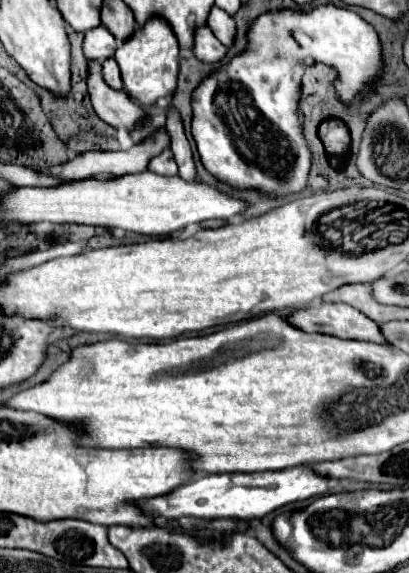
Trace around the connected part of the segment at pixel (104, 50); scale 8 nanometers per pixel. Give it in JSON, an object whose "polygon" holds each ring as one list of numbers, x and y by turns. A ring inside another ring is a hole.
{"polygon":[[93,27,93,31,85,33,85,41,83,41,83,53,85,59,97,59,97,61,105,61,109,57,115,55,119,43,117,39,105,29,105,27]]}

